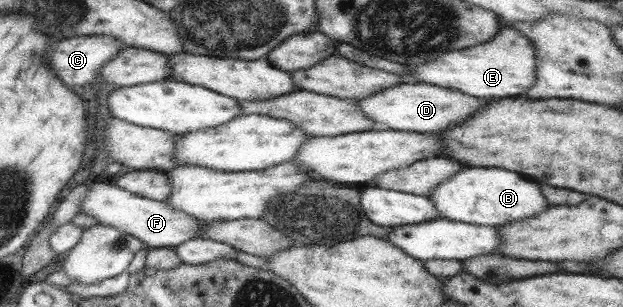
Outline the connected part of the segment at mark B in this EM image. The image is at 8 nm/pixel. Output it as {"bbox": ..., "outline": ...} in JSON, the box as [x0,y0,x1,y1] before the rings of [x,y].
{"bbox":[429,167,549,227],"outline":[[[465,167],[440,182],[431,192],[429,200],[439,212],[439,218],[479,226],[499,227],[539,214],[549,206],[540,185],[510,170],[499,168]]]}

